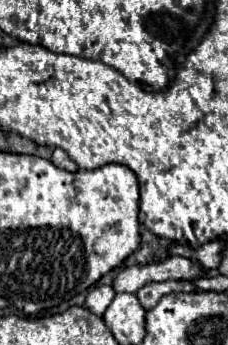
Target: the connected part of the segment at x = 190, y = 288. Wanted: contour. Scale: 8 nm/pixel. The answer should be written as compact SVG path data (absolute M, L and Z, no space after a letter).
M163 280L163 282L147 282L137 290L137 298L145 310L151 310L161 296L171 292L199 292L199 288L191 280Z

